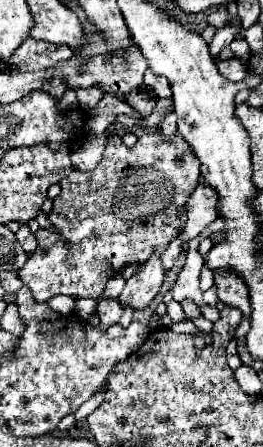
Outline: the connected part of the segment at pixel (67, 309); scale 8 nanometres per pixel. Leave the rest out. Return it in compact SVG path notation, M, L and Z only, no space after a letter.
M56 295L47 301L49 307L64 316L69 316L74 310L75 300L67 295Z

